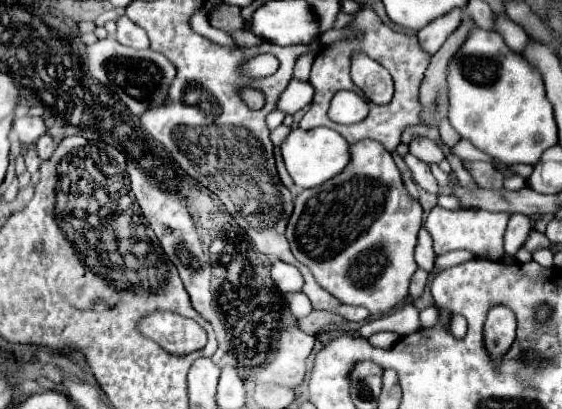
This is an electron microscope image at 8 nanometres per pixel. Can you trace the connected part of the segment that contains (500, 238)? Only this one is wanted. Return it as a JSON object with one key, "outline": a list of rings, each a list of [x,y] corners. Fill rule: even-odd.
{"outline":[[[434,206],[424,222],[424,228],[434,240],[434,252],[446,254],[450,250],[472,250],[478,258],[498,262],[504,256],[504,232],[510,220],[510,212],[488,212],[488,210],[446,210]]]}

